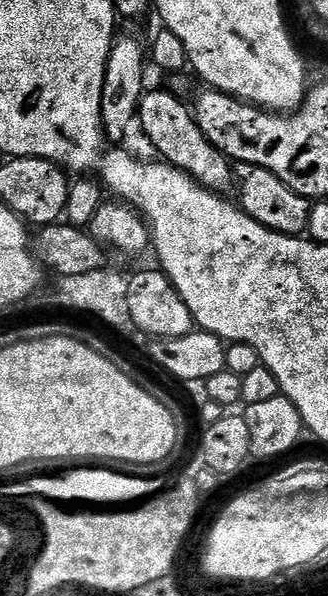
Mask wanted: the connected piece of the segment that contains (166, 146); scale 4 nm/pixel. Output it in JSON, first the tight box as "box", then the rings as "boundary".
{"box":[137,90,232,193],"boundary":[[[147,90],[143,94],[138,106],[137,126],[142,126],[146,139],[159,151],[161,158],[170,166],[183,171],[185,175],[191,175],[195,183],[201,187],[207,187],[215,193],[225,192],[226,186],[232,183],[232,163],[225,155],[220,153],[204,137],[200,125],[194,119],[194,112],[189,106],[186,107],[168,91]]]}

